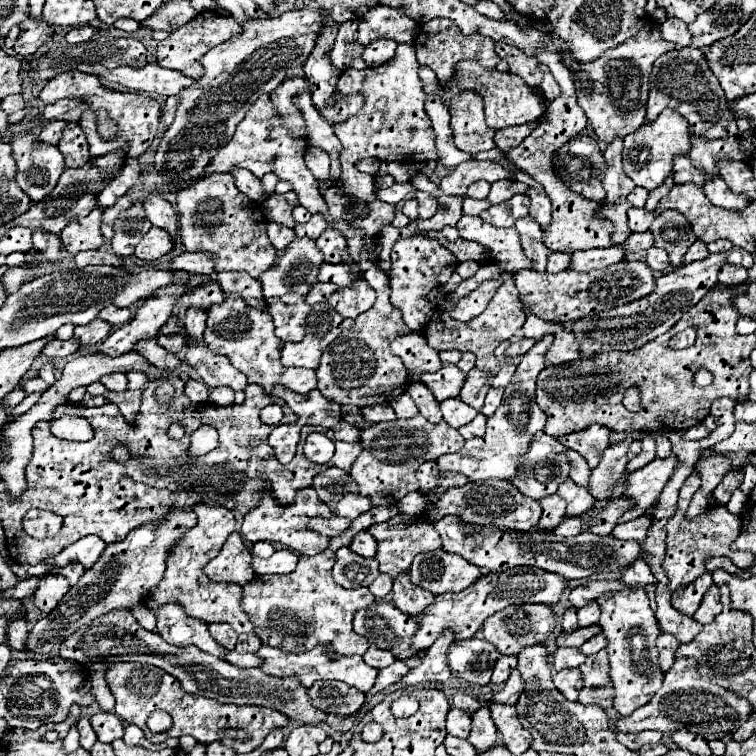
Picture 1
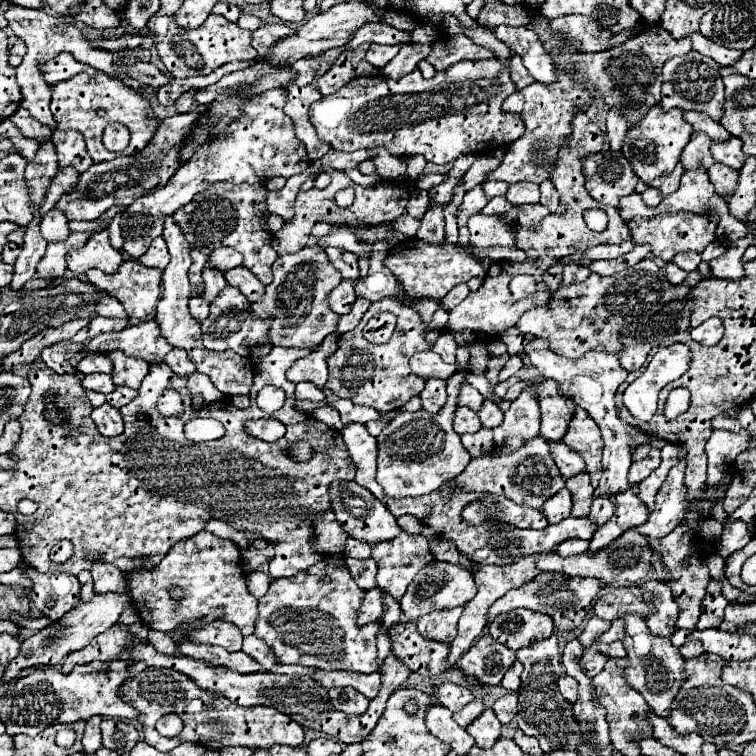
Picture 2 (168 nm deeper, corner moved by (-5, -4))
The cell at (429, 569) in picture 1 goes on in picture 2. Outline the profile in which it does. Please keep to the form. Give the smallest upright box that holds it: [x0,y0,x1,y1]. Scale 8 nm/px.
[400,561,476,623]

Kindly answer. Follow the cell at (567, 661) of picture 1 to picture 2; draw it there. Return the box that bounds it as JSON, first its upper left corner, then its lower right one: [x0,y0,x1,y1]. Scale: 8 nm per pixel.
[580,647,608,677]

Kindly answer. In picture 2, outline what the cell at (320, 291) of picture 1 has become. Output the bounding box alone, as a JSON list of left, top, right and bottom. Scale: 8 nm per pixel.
[328,281,356,315]

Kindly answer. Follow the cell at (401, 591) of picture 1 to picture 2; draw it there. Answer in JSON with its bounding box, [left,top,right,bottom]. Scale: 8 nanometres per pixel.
[418,607,462,643]

